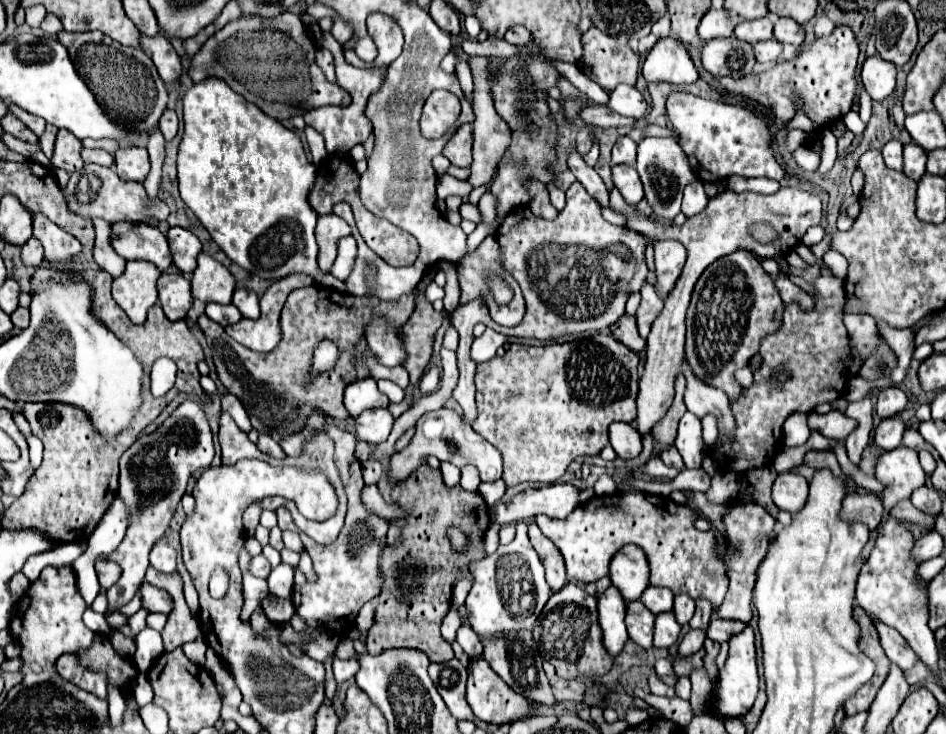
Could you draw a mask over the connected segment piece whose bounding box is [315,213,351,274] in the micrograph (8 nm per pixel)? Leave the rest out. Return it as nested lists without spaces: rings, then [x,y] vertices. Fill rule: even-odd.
[[[333,213],[317,219],[315,236],[319,246],[318,265],[323,274],[329,274],[335,262],[339,238],[351,235],[350,226],[341,219]]]

